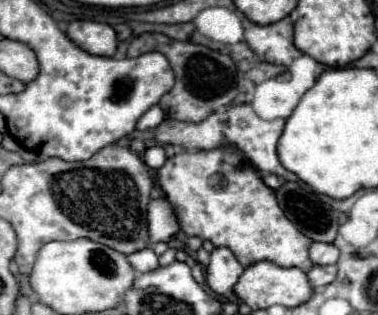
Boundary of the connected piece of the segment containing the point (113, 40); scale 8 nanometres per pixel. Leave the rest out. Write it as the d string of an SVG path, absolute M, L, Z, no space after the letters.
M74 20L68 26L68 38L94 56L114 56L118 38L112 26L92 20Z

